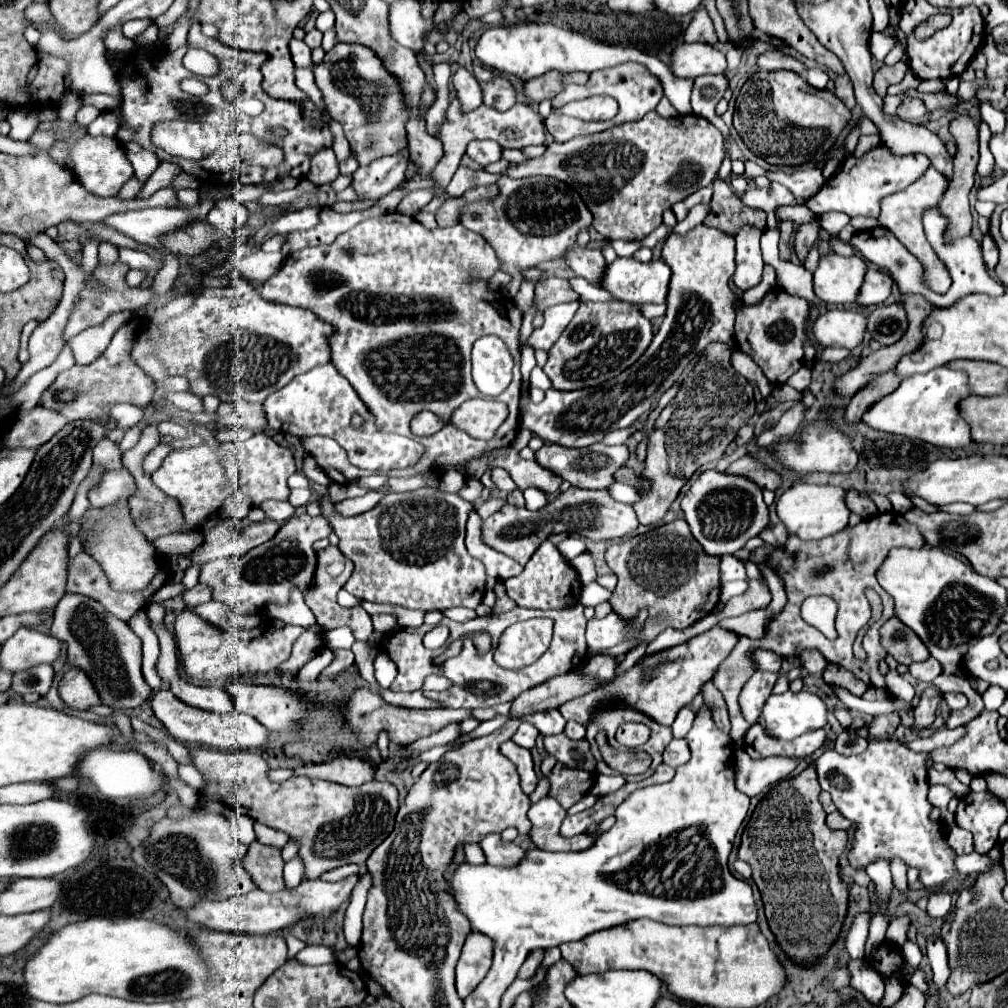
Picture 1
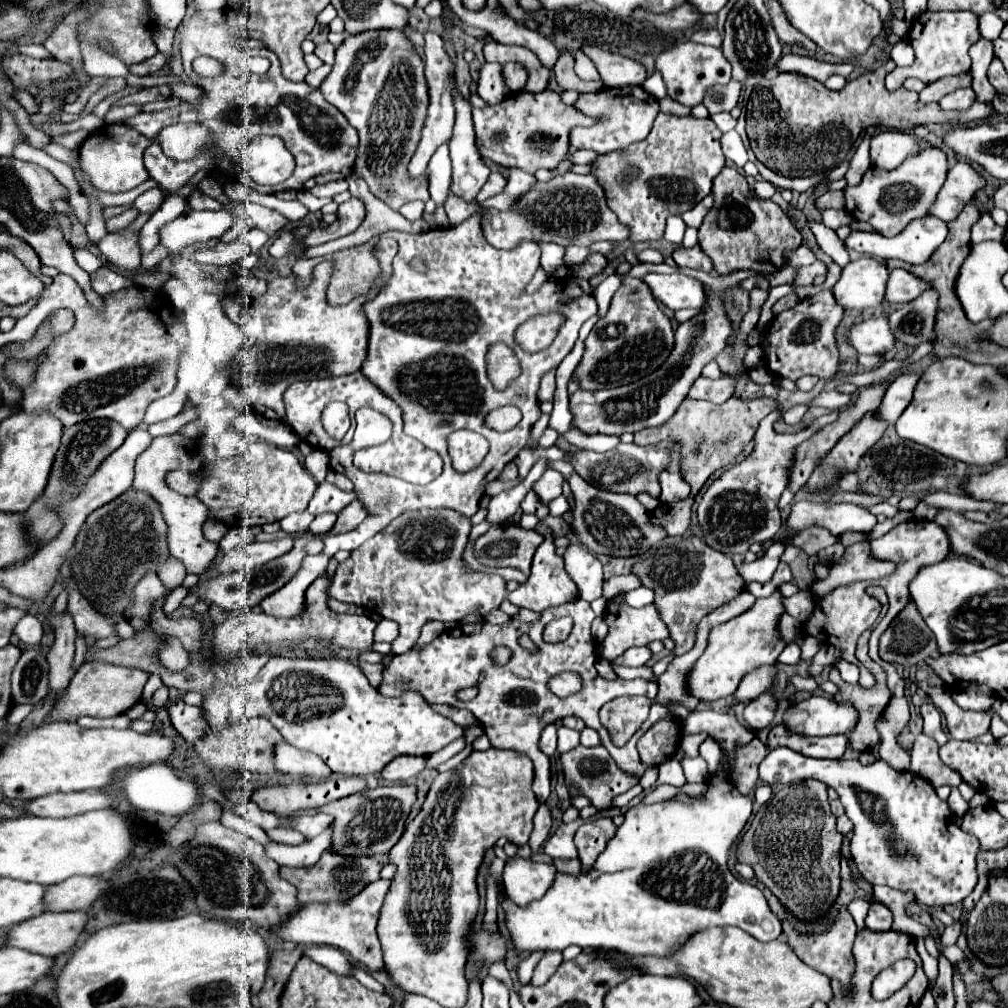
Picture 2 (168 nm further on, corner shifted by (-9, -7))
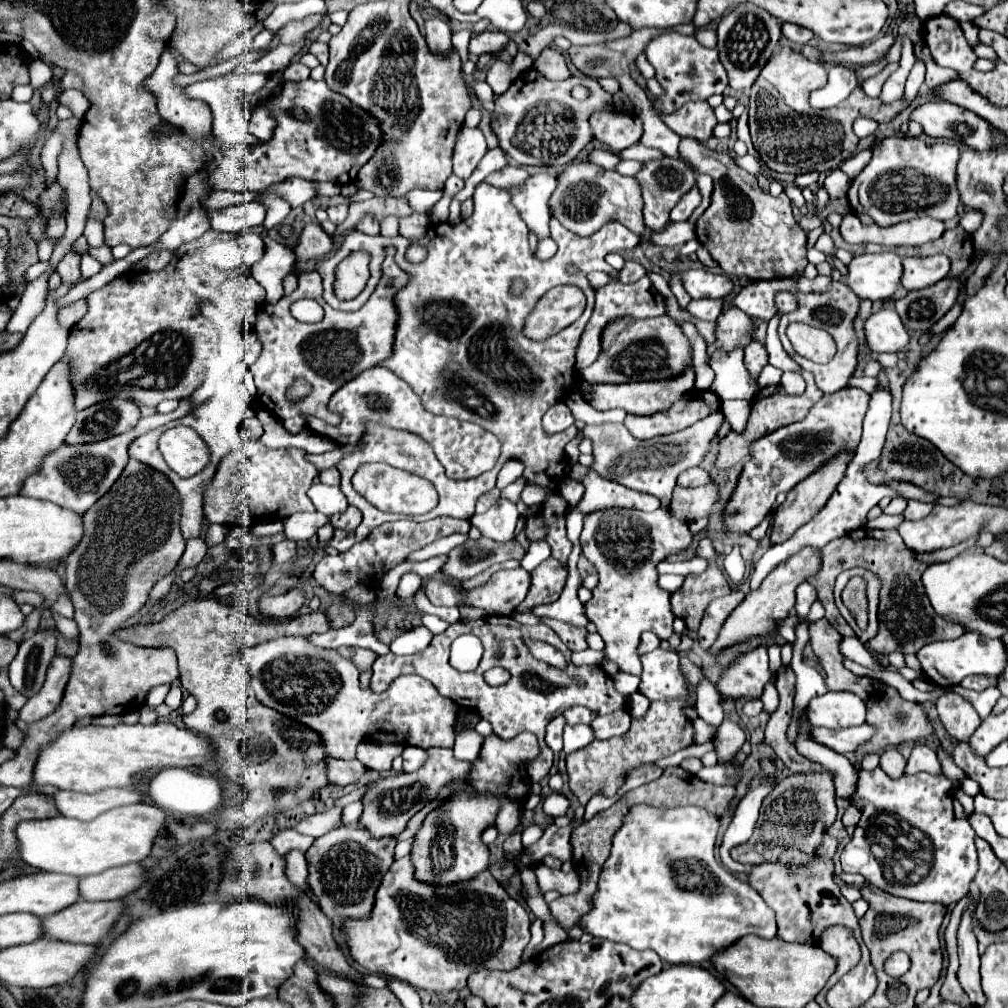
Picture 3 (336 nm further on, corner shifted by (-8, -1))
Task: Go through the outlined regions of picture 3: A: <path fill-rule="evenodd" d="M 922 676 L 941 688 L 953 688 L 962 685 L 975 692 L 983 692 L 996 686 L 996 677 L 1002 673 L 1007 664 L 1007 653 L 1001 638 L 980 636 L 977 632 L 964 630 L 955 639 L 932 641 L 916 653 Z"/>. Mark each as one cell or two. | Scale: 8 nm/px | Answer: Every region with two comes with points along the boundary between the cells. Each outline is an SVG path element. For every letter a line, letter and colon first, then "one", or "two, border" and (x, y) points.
A: two, border (995, 677), (973, 674), (968, 675), (960, 684)

